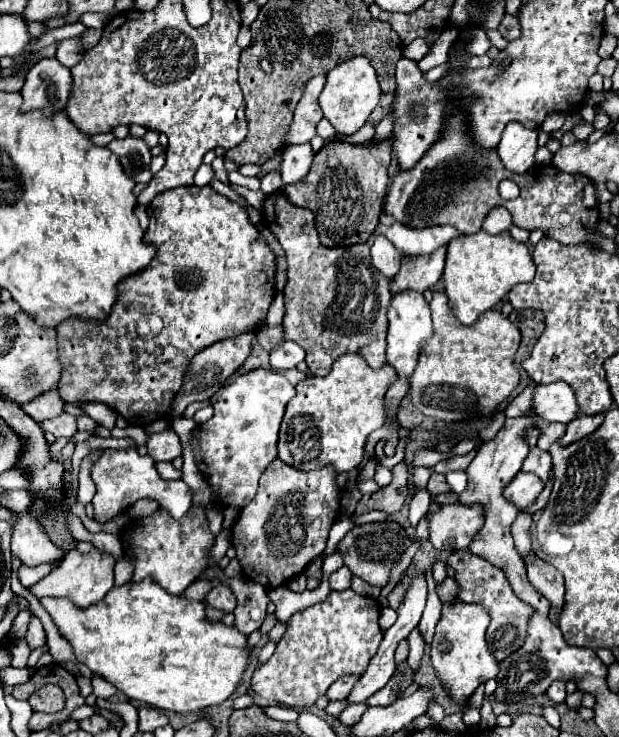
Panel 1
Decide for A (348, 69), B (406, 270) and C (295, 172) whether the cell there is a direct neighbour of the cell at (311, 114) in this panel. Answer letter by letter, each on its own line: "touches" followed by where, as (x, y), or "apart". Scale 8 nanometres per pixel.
A: touches (319, 97)
B: apart
C: touches (297, 143)

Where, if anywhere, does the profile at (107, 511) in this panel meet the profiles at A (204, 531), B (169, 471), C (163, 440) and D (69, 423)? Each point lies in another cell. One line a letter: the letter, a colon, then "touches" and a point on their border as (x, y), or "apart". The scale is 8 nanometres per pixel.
A: touches (173, 516)
B: touches (162, 478)
C: touches (151, 458)
D: apart

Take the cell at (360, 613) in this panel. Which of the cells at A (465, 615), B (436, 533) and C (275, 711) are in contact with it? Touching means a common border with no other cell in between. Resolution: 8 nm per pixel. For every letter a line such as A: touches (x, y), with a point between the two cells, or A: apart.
A: apart
B: apart
C: touches (285, 705)

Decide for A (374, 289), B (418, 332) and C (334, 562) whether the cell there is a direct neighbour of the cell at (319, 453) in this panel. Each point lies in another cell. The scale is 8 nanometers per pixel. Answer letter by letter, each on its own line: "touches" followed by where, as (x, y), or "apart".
A: touches (351, 352)
B: touches (393, 368)
C: apart

